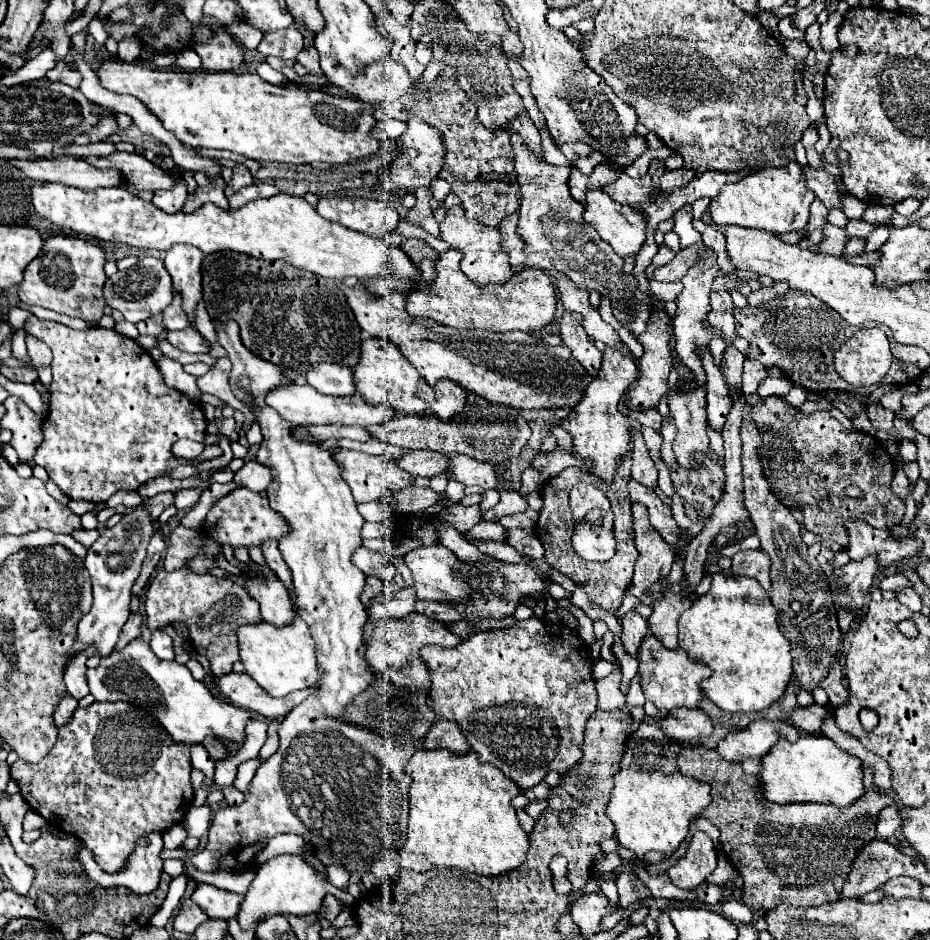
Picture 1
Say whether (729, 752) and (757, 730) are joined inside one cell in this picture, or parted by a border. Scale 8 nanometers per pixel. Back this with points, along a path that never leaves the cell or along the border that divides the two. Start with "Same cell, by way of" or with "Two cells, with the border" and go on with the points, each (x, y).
Same cell, by way of (744, 750)

